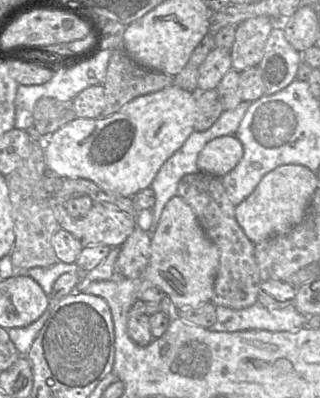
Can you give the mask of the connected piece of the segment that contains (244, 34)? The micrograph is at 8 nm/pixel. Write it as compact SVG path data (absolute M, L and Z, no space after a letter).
M259 16L247 19L236 27L235 41L230 50L232 69L241 73L259 66L266 41L275 24L276 20Z

